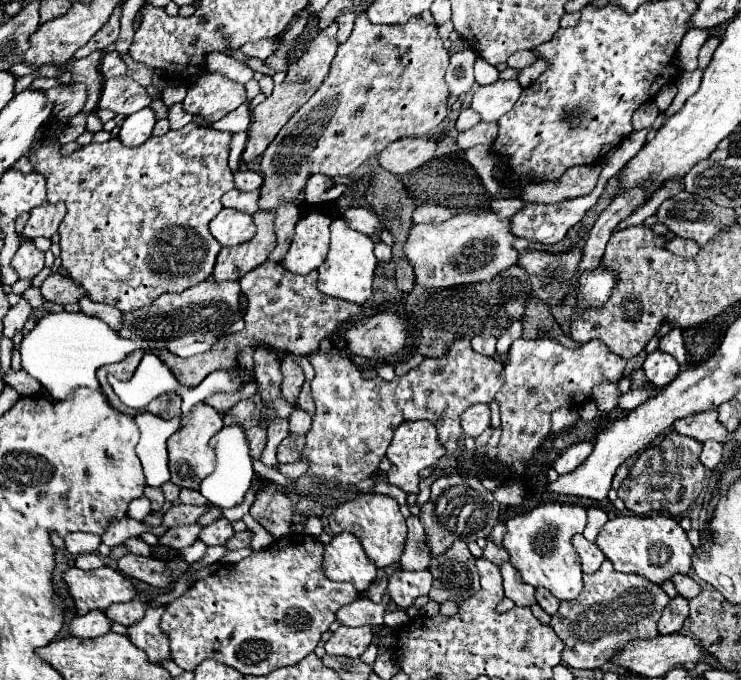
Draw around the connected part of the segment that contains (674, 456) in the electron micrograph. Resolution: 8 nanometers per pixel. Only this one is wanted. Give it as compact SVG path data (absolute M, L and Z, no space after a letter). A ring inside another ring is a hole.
M670 432L658 446L648 446L640 452L630 468L630 474L622 480L618 488L618 498L624 500L626 508L634 514L654 514L666 512L678 516L686 512L698 498L702 484L706 480L706 468L698 460L702 444L690 436Z

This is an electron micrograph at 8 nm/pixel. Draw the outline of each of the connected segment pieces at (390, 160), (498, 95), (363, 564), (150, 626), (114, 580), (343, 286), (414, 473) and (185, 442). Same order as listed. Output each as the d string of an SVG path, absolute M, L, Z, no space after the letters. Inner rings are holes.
M400 138L388 144L378 154L378 164L396 176L402 176L420 168L424 162L432 160L434 150L436 150L434 138Z
M496 80L474 92L470 108L476 110L482 120L498 120L520 98L520 90L522 86L518 80Z
M350 532L336 534L328 544L324 544L322 570L326 578L334 582L354 584L358 592L364 592L378 576L378 568L368 560L360 542Z
M164 606L148 608L146 616L128 628L130 642L142 648L148 654L148 658L156 664L160 664L162 658L170 658L168 636L164 636L158 626L162 614L164 614Z
M110 566L88 572L70 568L64 572L64 580L70 588L78 614L88 614L94 608L106 610L114 602L130 602L138 592L130 578Z
M342 218L332 220L330 232L332 232L330 252L324 264L318 268L316 286L326 296L340 298L340 300L354 302L354 304L364 304L366 298L372 294L372 278L374 278L374 268L378 264L374 256L374 242L370 240L370 236L362 236L360 232L348 228Z
M408 420L408 422L402 422L396 430L394 430L394 438L392 438L392 444L386 452L388 460L392 462L392 468L388 472L388 480L390 484L398 486L398 488L404 488L404 492L418 492L418 482L420 482L420 470L422 468L428 468L428 466L434 466L442 456L446 454L442 442L438 440L438 432L434 428L432 422L428 420Z
M200 403L190 412L190 416L184 416L180 422L180 428L176 434L168 438L168 454L170 454L170 482L178 484L182 488L198 488L200 482L212 472L216 456L212 448L208 448L208 440L222 430L223 414L213 407Z

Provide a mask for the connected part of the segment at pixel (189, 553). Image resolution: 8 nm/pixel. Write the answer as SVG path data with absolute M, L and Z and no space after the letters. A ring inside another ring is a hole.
M196 540L194 544L190 544L190 546L186 546L186 548L180 550L182 558L184 558L188 564L198 562L198 560L204 556L204 552L206 552L206 544L204 544L202 540Z

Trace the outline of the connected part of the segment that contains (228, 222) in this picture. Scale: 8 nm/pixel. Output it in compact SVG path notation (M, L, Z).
M222 208L220 214L210 222L210 232L222 246L236 246L252 240L256 226L250 214Z

